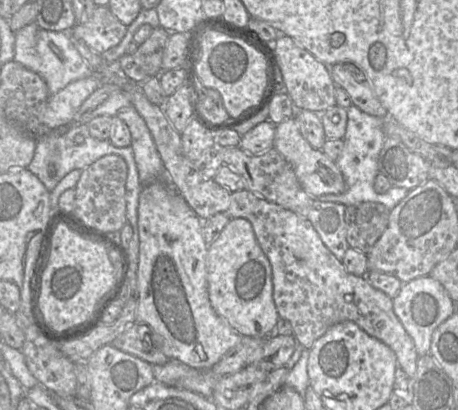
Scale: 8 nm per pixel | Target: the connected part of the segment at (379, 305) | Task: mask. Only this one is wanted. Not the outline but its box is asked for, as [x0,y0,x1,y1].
[70,34,420,379]

